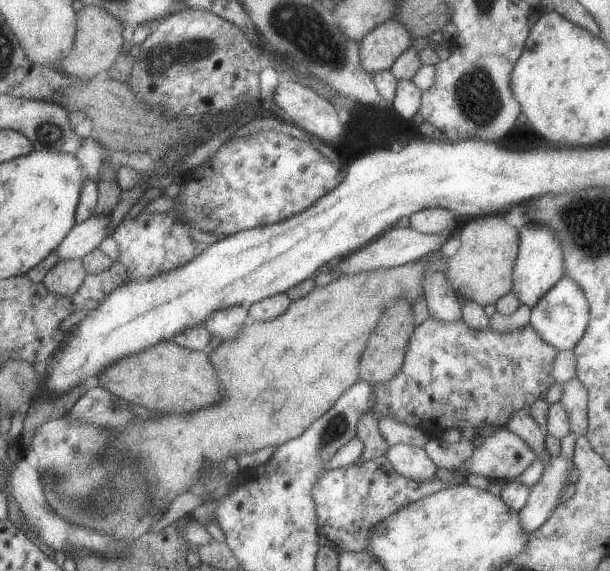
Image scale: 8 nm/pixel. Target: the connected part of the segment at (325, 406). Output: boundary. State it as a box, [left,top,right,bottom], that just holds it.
[40,259,425,540]

